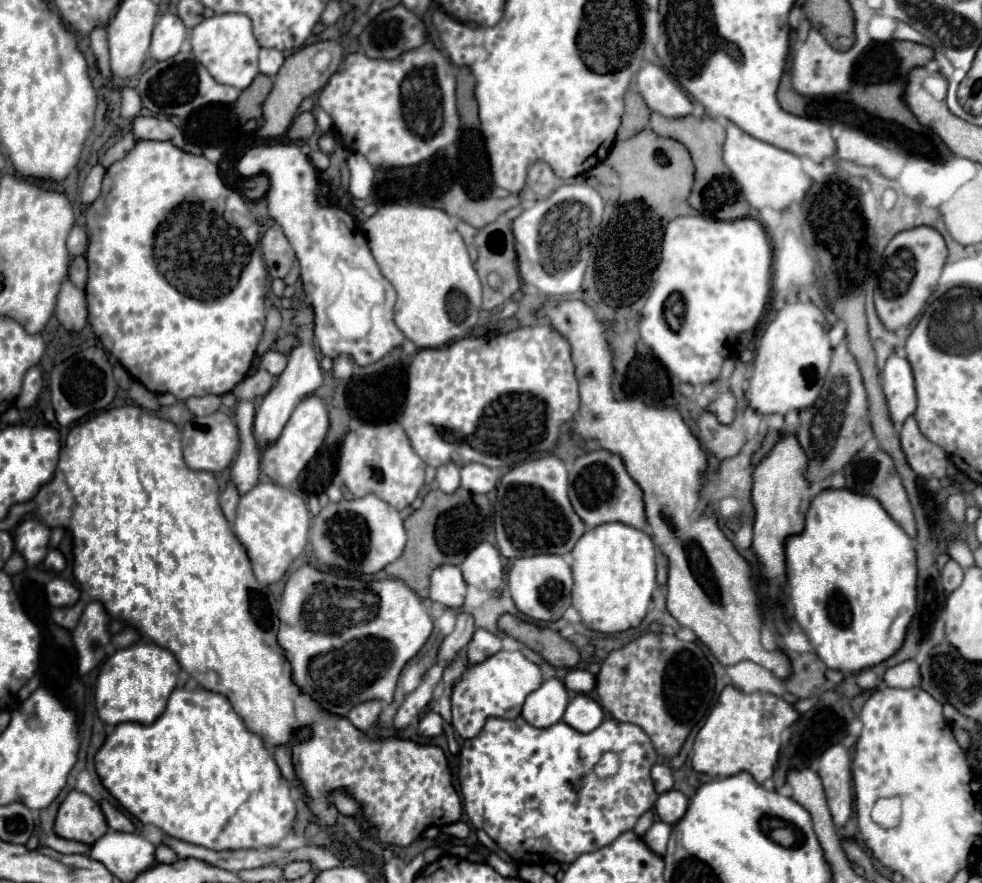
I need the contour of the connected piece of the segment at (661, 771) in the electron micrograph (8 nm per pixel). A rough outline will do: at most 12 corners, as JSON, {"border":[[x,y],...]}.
{"border":[[666,763],[652,767],[656,795],[674,785],[672,769]]}

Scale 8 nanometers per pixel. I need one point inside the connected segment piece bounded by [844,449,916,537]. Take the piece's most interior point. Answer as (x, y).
(873, 474)

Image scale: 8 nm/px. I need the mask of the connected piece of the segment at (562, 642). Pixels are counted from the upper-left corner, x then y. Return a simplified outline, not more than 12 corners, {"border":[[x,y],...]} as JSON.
{"border":[[502,615],[498,629],[558,669],[578,663],[576,647],[552,629]]}

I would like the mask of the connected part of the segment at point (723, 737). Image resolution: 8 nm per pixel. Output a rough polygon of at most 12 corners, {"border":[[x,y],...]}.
{"border":[[724,687],[698,731],[692,767],[772,777],[798,711]]}

